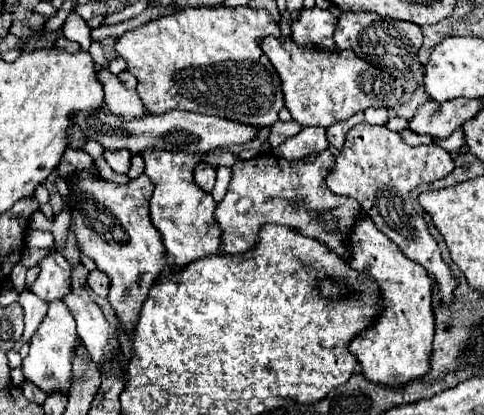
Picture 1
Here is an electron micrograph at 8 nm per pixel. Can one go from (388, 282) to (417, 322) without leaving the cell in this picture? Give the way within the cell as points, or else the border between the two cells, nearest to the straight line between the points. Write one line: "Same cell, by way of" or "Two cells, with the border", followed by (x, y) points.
Same cell, by way of (408, 303)

